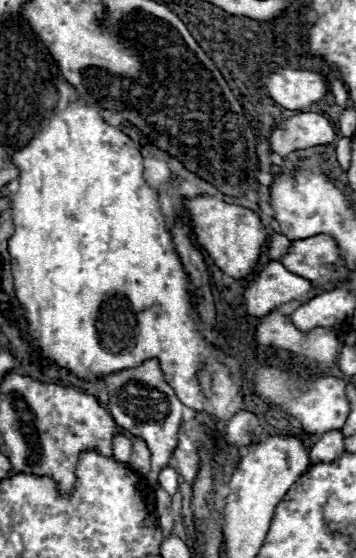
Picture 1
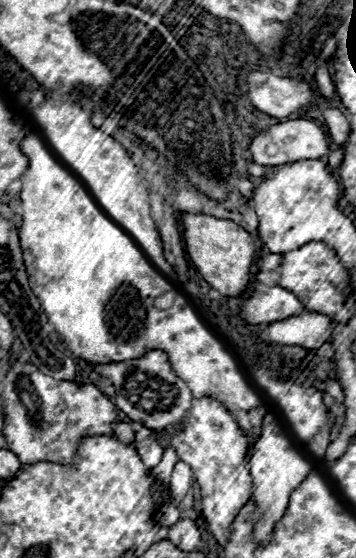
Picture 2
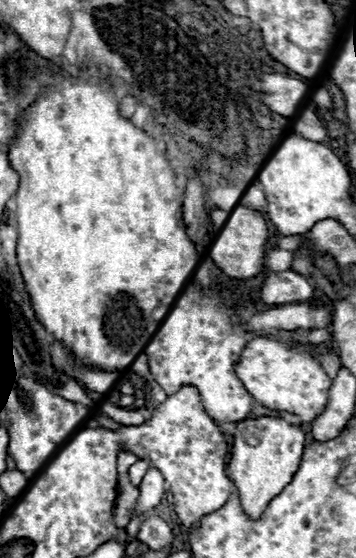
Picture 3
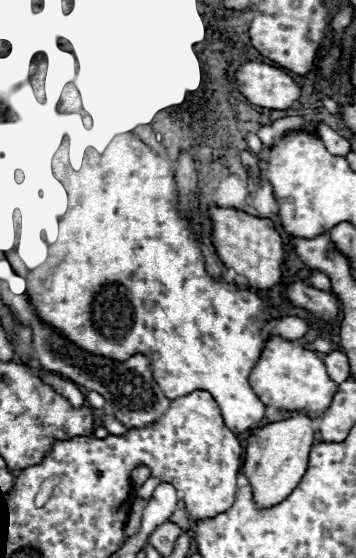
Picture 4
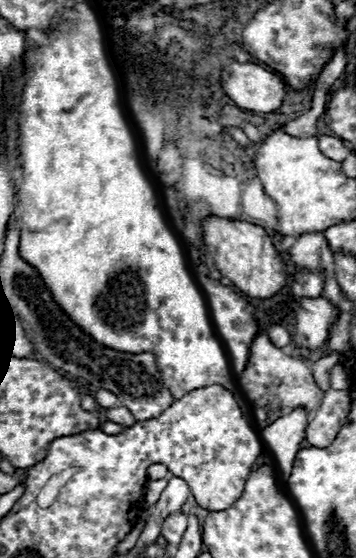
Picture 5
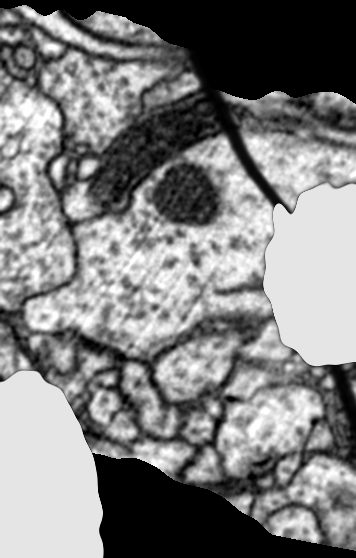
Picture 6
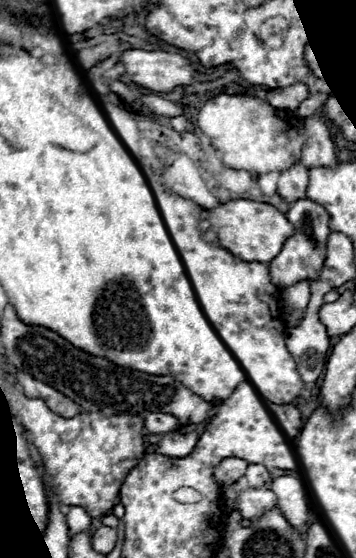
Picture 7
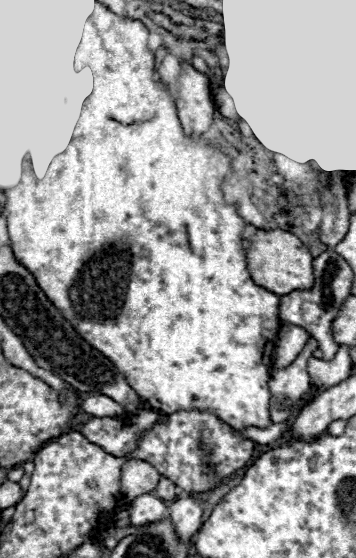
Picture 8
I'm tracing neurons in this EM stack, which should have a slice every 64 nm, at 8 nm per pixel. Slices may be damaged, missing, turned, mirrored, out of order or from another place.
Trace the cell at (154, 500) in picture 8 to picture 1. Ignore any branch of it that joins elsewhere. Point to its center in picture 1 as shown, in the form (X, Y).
(174, 550)

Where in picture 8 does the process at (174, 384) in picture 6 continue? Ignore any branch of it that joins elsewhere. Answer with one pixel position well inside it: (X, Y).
(278, 261)

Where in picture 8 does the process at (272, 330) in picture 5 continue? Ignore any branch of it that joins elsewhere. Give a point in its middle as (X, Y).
(292, 342)

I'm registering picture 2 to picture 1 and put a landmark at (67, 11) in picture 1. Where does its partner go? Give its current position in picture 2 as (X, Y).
(51, 24)

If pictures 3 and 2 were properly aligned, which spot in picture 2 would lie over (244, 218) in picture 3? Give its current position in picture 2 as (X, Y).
(235, 237)

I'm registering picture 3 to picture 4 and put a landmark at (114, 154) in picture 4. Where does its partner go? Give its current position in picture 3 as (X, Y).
(127, 162)

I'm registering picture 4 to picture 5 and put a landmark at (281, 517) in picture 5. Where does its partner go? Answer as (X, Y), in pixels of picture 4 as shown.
(266, 523)

